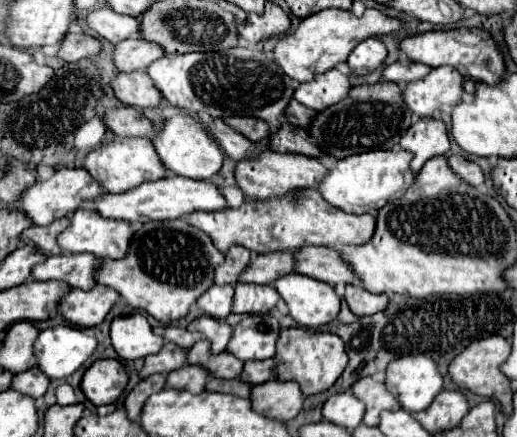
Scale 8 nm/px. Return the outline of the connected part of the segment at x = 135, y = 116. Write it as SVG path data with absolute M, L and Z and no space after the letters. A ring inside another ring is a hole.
M117 107L105 111L105 127L117 137L153 137L153 125L135 107Z

